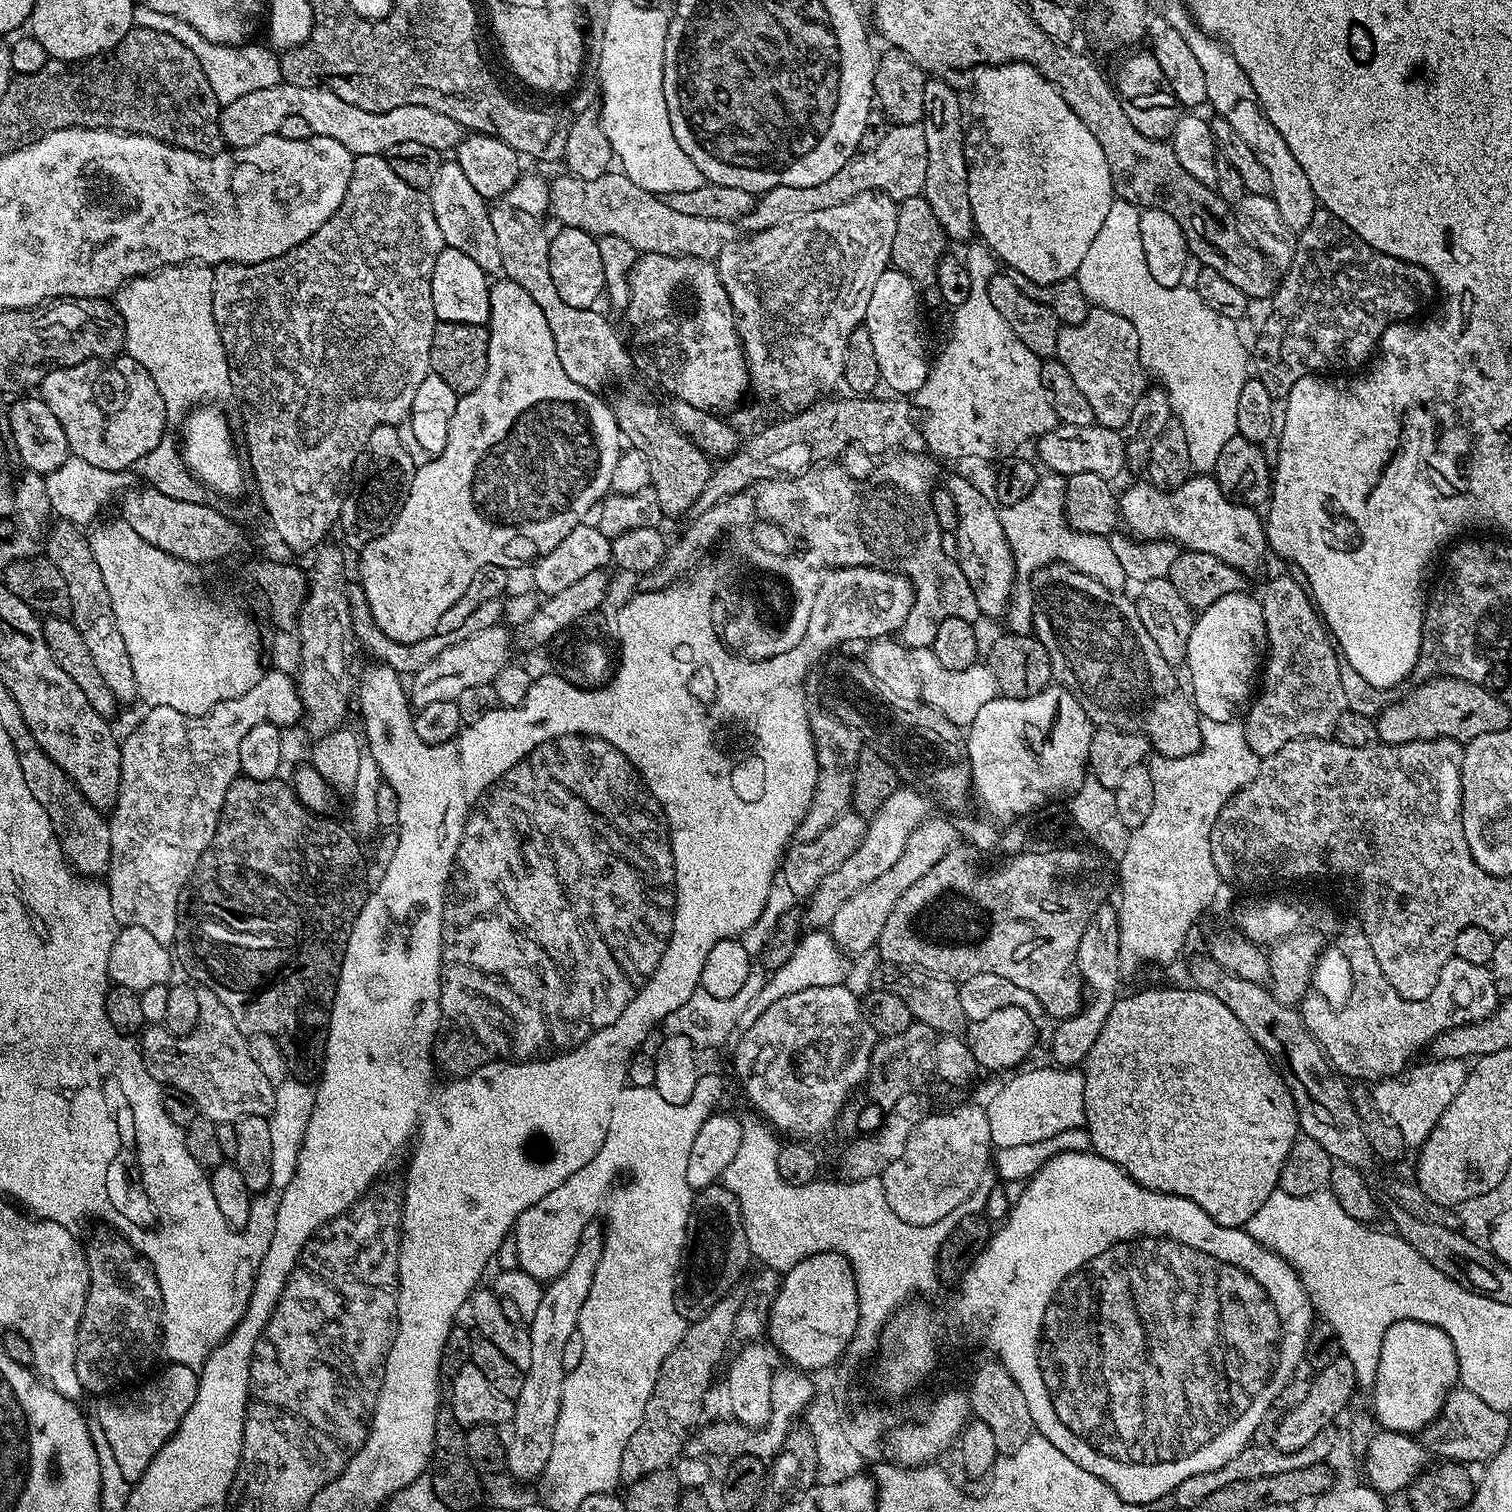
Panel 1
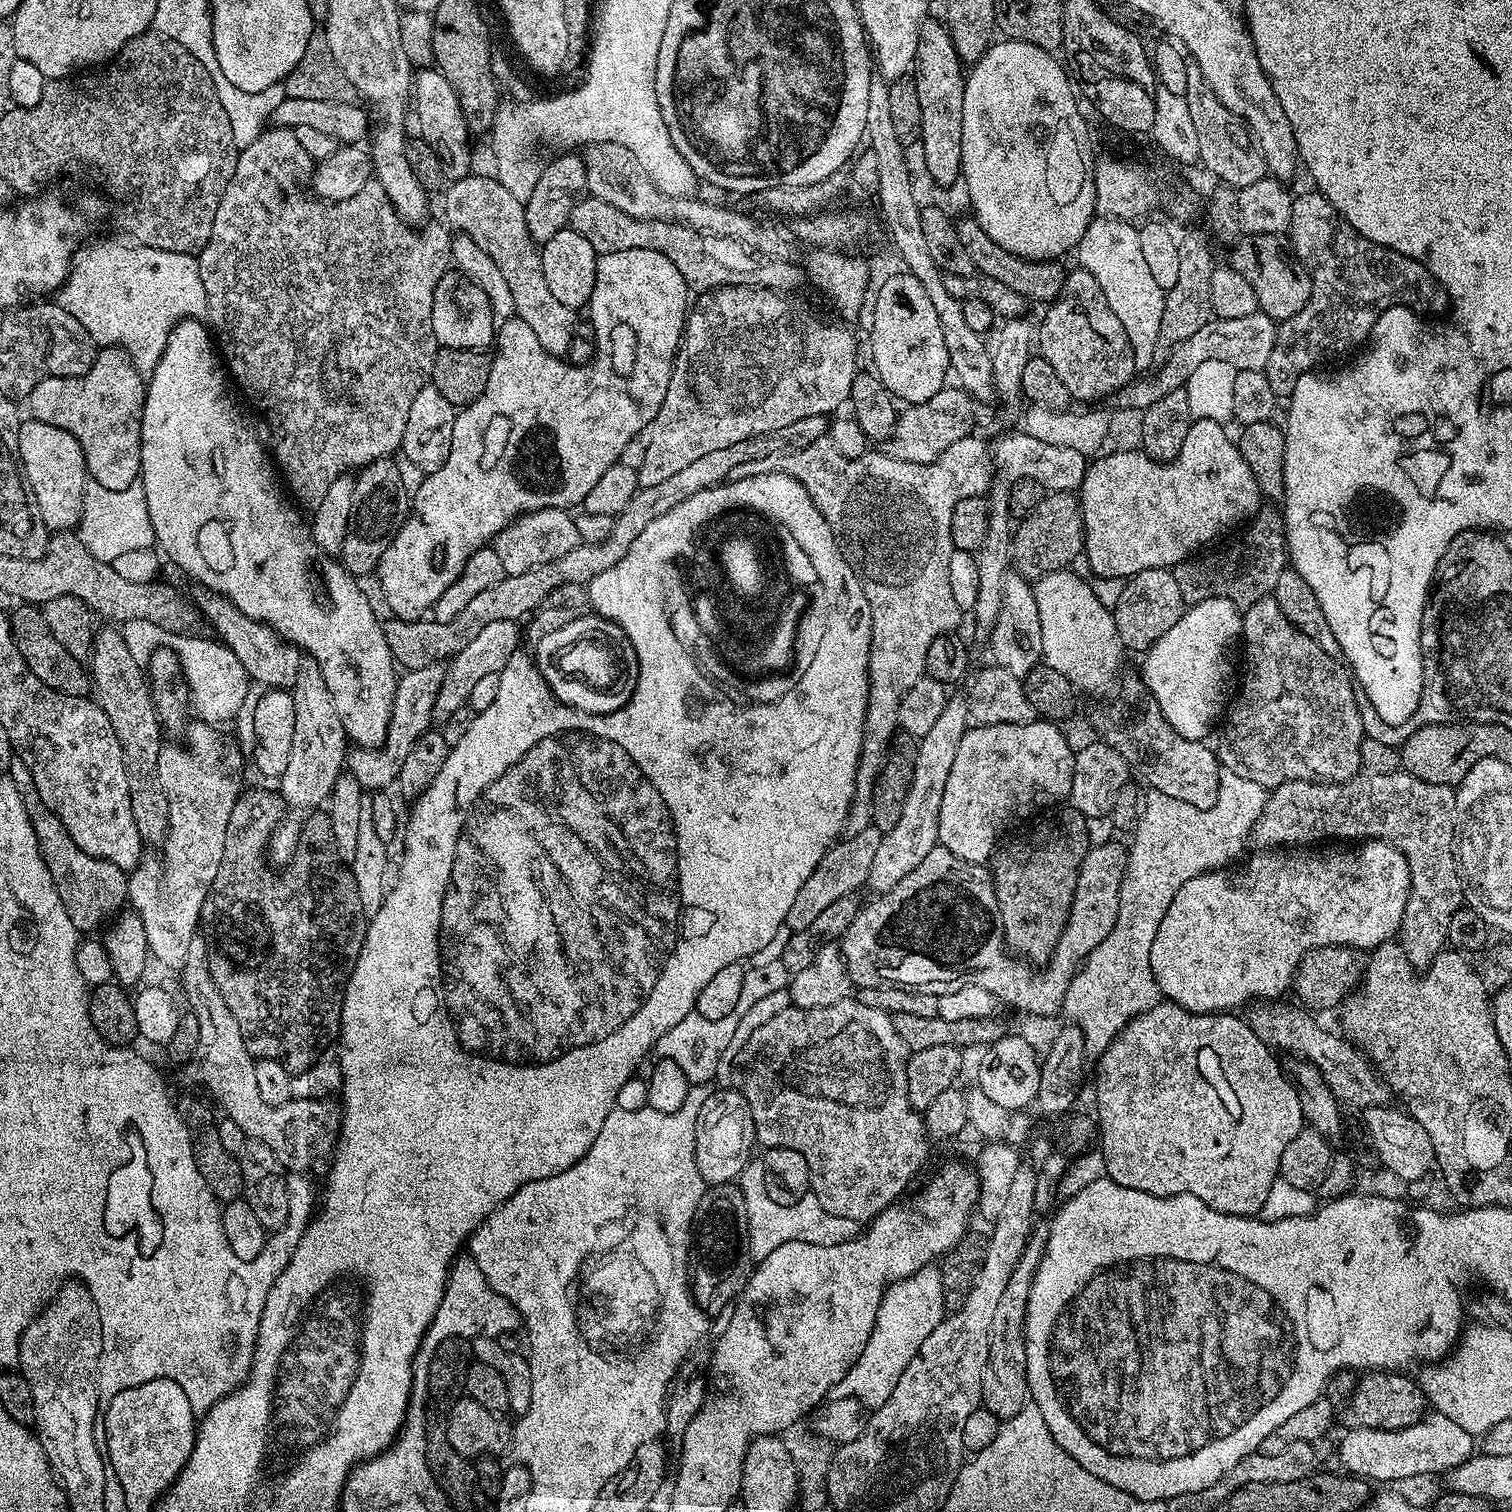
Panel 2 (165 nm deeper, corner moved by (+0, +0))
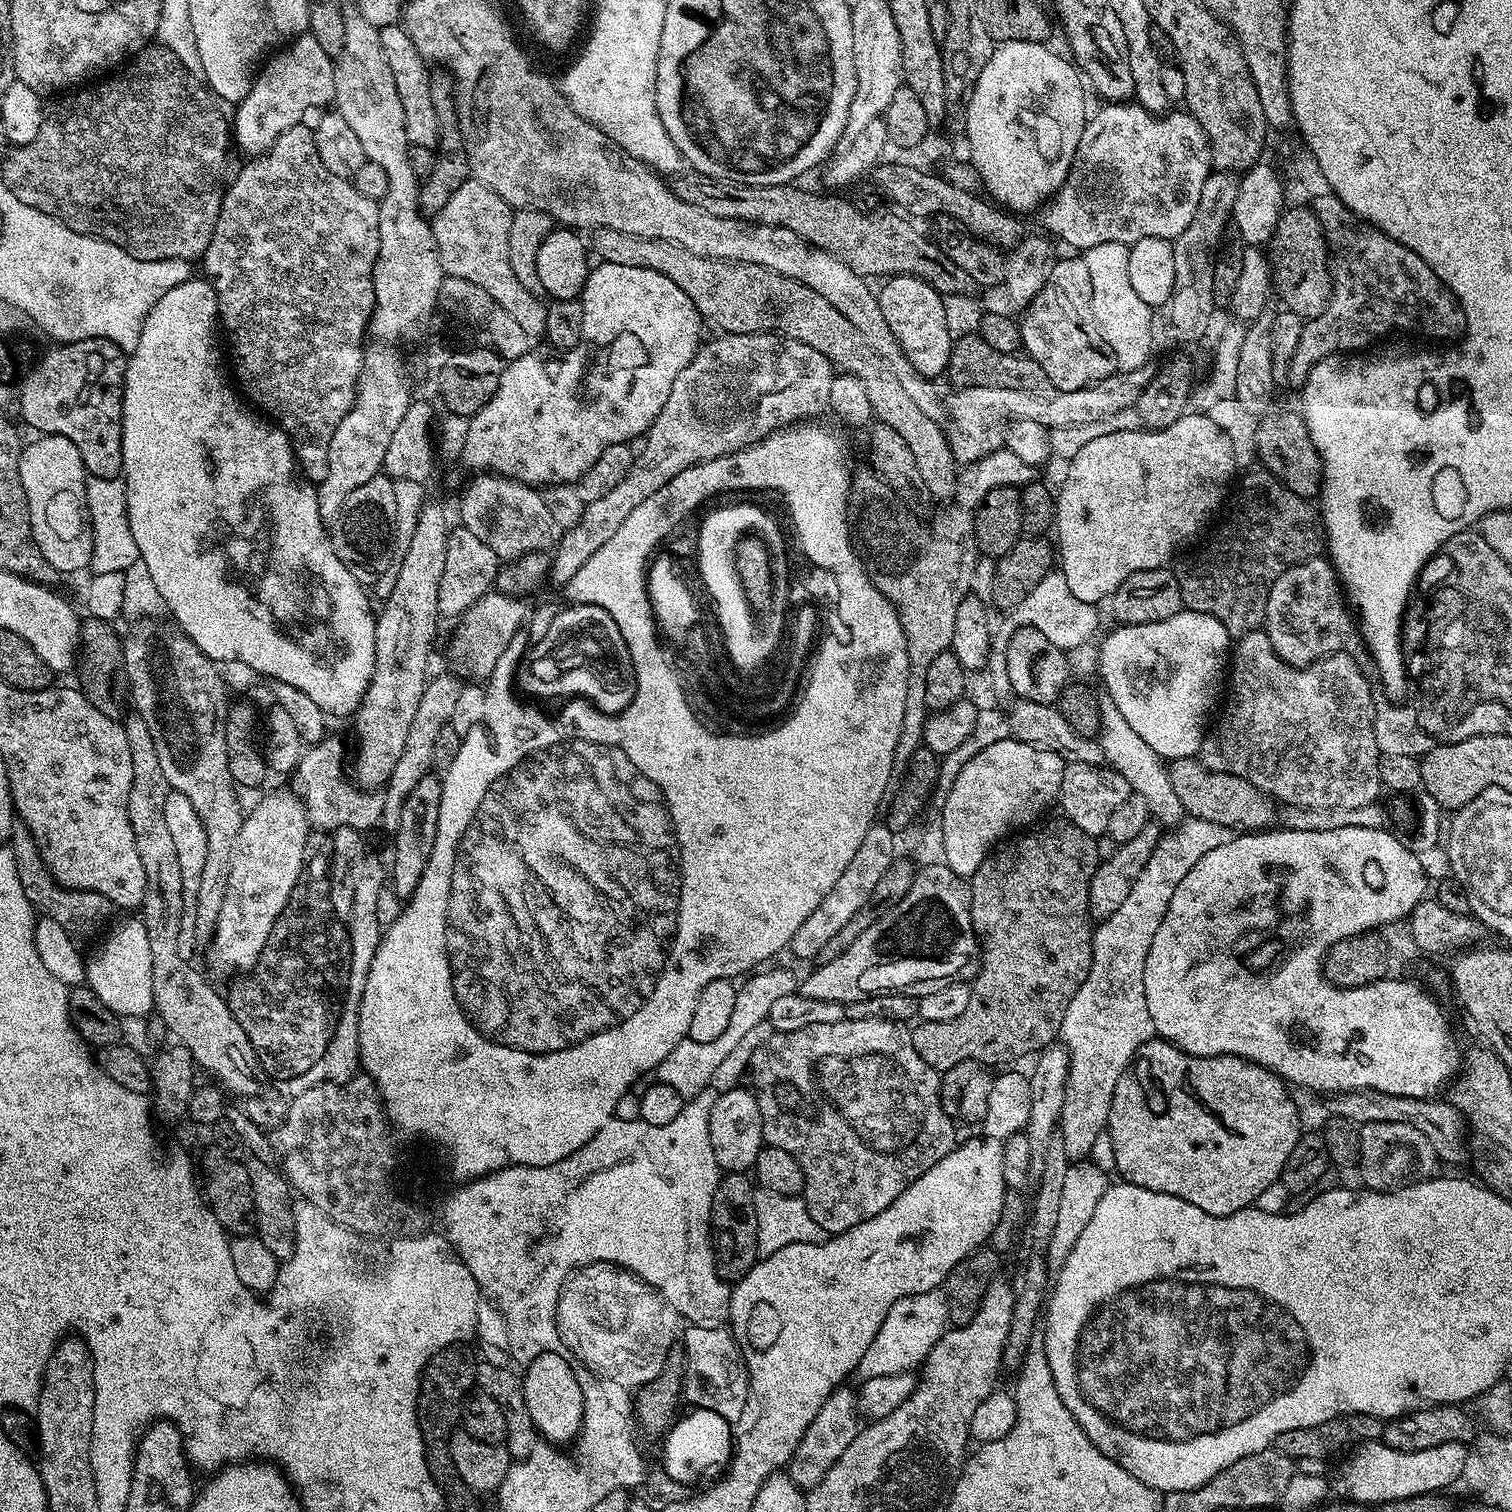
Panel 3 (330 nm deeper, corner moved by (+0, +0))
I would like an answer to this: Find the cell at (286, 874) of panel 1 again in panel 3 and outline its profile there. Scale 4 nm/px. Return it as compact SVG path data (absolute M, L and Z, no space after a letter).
M313 831L308 838L307 859L304 862L304 868L301 876L297 880L297 884L290 894L289 901L286 902L285 909L282 910L277 921L274 922L273 930L268 935L266 946L261 950L260 957L256 959L256 965L250 969L249 978L245 984L240 984L232 993L227 993L226 999L231 1007L232 1013L235 1014L236 1020L242 1026L242 1030L246 1030L246 1038L250 1038L250 1042L256 1051L256 1059L259 1067L264 1068L272 1076L277 1076L280 1080L292 1080L295 1076L300 1078L307 1077L308 1072L314 1066L314 1062L318 1062L318 1058L322 1058L322 1054L326 1054L326 1046L330 1042L330 1038L336 1029L336 1023L340 1020L340 1010L344 1003L344 993L348 990L348 975L350 974L350 942L348 941L348 929L345 921L338 919L334 906L330 902L330 840L323 831Z

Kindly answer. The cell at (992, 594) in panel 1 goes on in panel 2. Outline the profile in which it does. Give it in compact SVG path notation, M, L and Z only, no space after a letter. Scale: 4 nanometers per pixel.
M1008 574L1004 577L1000 612L996 625L990 629L992 656L995 667L1010 670L1010 674L1026 677L1042 660L1042 626L1038 622L1038 602L1033 585L1023 576Z

